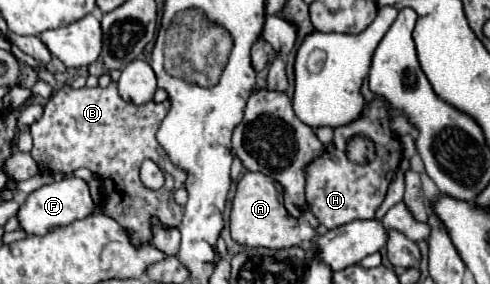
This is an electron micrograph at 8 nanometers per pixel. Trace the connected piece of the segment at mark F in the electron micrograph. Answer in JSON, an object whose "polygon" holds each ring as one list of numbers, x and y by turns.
{"polygon":[[65,177,59,183,51,183,51,185,43,185,41,189,33,191,27,201,23,203,23,207,17,213,19,225,29,233,29,235,45,235,57,227,67,227,71,225,75,219,85,219,93,213,93,197,89,193,89,185,83,179,77,177]]}

